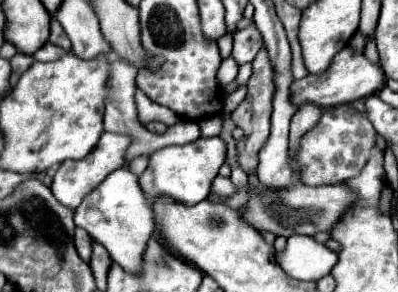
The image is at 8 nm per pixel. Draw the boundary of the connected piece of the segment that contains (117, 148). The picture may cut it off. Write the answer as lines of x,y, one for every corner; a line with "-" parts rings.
104,131
102,137
98,139
96,147
80,161
64,161
58,171
54,173
54,179
52,179
52,195
58,199
58,203
62,203
64,207
76,211
76,207
80,205
82,197
88,195
100,181
106,179
108,173
112,173
114,169
122,167
126,163
124,155
126,155
126,149
130,147
132,143
132,137
130,135
122,135
122,133
110,133
110,131

